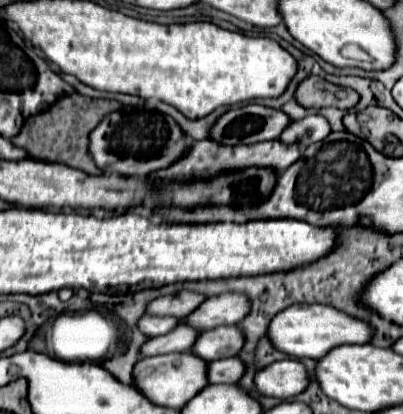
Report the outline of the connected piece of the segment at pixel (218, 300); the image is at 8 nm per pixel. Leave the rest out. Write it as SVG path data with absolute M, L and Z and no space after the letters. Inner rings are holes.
M221 293L209 297L197 313L185 317L187 323L197 329L213 329L219 325L235 325L241 323L251 311L251 301L243 293Z

